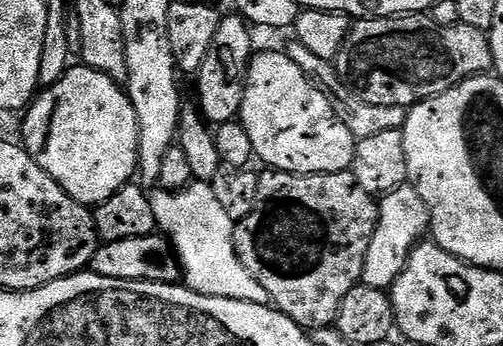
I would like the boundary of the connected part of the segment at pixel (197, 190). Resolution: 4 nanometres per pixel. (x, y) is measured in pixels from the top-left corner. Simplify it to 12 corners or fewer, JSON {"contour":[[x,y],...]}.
{"contour":[[208,183],[156,189],[188,290],[272,305]]}

